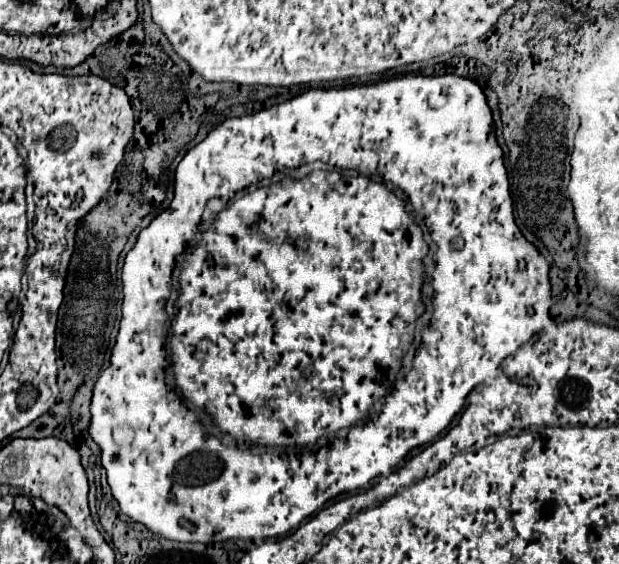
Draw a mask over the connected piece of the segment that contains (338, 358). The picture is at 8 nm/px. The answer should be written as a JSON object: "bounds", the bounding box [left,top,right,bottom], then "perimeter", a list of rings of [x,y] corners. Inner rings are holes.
{"bounds":[89,74,551,542],"perimeter":[[[455,74],[433,76],[433,78],[407,76],[407,78],[395,78],[395,80],[387,80],[387,82],[377,82],[377,84],[373,84],[373,86],[357,86],[357,88],[343,88],[343,90],[310,90],[301,94],[301,96],[297,96],[297,98],[293,98],[293,100],[287,100],[287,102],[283,102],[283,104],[271,106],[271,108],[261,110],[261,112],[257,112],[257,114],[241,116],[241,118],[227,118],[223,124],[219,124],[215,130],[211,130],[209,136],[207,136],[203,142],[199,142],[195,148],[191,148],[191,150],[185,154],[185,158],[179,162],[177,172],[175,172],[175,198],[173,198],[171,206],[169,206],[167,210],[159,213],[157,218],[153,218],[153,222],[151,222],[147,228],[143,228],[143,230],[139,232],[137,244],[133,246],[133,250],[131,250],[131,252],[127,254],[127,258],[125,258],[125,266],[123,266],[123,294],[125,294],[125,298],[123,298],[123,318],[121,318],[121,328],[119,328],[119,334],[117,334],[117,342],[115,342],[115,348],[113,348],[113,354],[111,354],[111,366],[101,374],[101,380],[97,380],[97,384],[95,384],[95,392],[93,392],[91,398],[91,426],[89,426],[89,436],[91,436],[101,449],[101,460],[103,460],[103,468],[107,470],[107,480],[109,480],[109,486],[111,486],[113,498],[119,502],[123,514],[127,514],[129,518],[133,518],[133,520],[139,522],[139,524],[145,524],[145,526],[147,526],[149,530],[153,530],[155,534],[159,534],[159,536],[163,536],[163,538],[167,538],[167,540],[175,540],[175,542],[219,542],[219,540],[229,540],[229,538],[269,538],[269,536],[283,536],[283,534],[293,532],[295,528],[299,528],[299,524],[301,524],[303,520],[307,520],[309,516],[313,516],[315,512],[319,512],[319,510],[323,508],[325,502],[337,498],[337,496],[343,494],[343,492],[359,492],[359,490],[367,488],[375,476],[381,476],[381,474],[387,476],[387,474],[391,474],[391,470],[393,470],[393,468],[395,468],[395,466],[397,466],[405,456],[407,457],[403,460],[403,465],[407,460],[409,460],[409,458],[412,458],[415,454],[419,454],[419,452],[421,452],[421,450],[426,446],[435,442],[453,428],[453,426],[457,425],[459,418],[461,418],[460,412],[462,414],[463,410],[467,408],[469,392],[472,392],[473,390],[481,390],[483,382],[487,382],[489,378],[493,378],[495,374],[499,374],[501,366],[507,364],[507,360],[511,360],[511,358],[519,352],[519,348],[523,348],[525,344],[531,344],[531,342],[535,342],[535,340],[539,338],[541,332],[535,332],[535,318],[539,316],[539,330],[541,330],[541,328],[543,328],[543,320],[547,320],[547,316],[549,316],[549,306],[551,306],[549,264],[547,264],[545,258],[543,258],[543,256],[533,248],[533,244],[527,242],[527,240],[523,238],[521,230],[519,230],[517,224],[515,224],[515,218],[513,218],[513,200],[511,200],[511,194],[509,194],[509,180],[507,180],[507,172],[505,172],[505,166],[503,166],[503,152],[501,152],[501,148],[499,148],[499,144],[497,144],[497,138],[495,138],[493,116],[491,116],[491,110],[489,110],[489,106],[487,106],[487,102],[485,102],[485,94],[483,94],[483,90],[481,90],[473,80],[469,80],[469,78],[461,78],[461,76],[455,76]],[[315,160],[321,160],[323,164],[335,168],[333,174],[319,174],[319,176],[327,176],[329,182],[307,182],[307,180],[297,180],[291,177],[284,177],[281,181],[273,183],[271,188],[253,188],[253,190],[247,190],[247,188],[251,188],[251,186],[255,186],[255,184],[259,184],[259,182],[263,182],[263,180],[273,178],[275,172],[283,172],[285,168],[295,170],[295,168],[299,168],[301,164],[311,164],[311,162],[315,162]],[[345,170],[363,172],[365,176],[361,176],[361,174],[359,174],[359,176],[347,176],[347,180],[341,182],[341,174],[349,174],[349,172],[345,172]],[[373,172],[377,172],[379,176],[383,176],[383,180],[387,180],[387,184],[391,184],[393,188],[399,188],[399,190],[401,190],[401,192],[411,200],[411,212],[417,212],[415,216],[419,216],[419,220],[423,220],[423,228],[429,230],[431,240],[433,240],[433,244],[435,244],[435,248],[437,248],[437,250],[433,252],[433,256],[431,256],[433,262],[435,262],[435,270],[429,274],[429,284],[433,286],[433,296],[431,296],[431,302],[433,302],[433,314],[431,314],[432,317],[429,324],[425,324],[421,330],[421,342],[419,342],[419,348],[417,348],[417,352],[415,352],[413,366],[411,366],[411,370],[407,372],[407,376],[403,376],[401,380],[395,380],[395,374],[399,372],[399,368],[401,368],[401,360],[403,360],[403,356],[407,354],[409,346],[415,344],[415,320],[417,320],[417,318],[423,314],[423,310],[425,310],[425,306],[423,306],[423,302],[421,302],[421,284],[423,284],[423,262],[421,262],[421,260],[427,256],[429,246],[427,246],[427,242],[423,240],[421,228],[419,228],[419,224],[415,222],[415,218],[409,214],[409,210],[407,210],[407,206],[405,206],[403,199],[397,198],[397,196],[395,196],[395,191],[388,188],[384,182],[367,177],[373,176]],[[239,190],[247,190],[247,192],[245,192],[243,196],[231,200],[231,202],[227,204],[227,208],[225,208],[225,210],[223,210],[223,212],[213,220],[211,228],[207,228],[207,230],[203,232],[203,240],[201,240],[201,244],[199,244],[191,254],[185,256],[185,264],[183,264],[181,278],[179,278],[181,296],[179,296],[177,306],[175,306],[175,310],[177,310],[177,312],[175,312],[175,318],[171,320],[171,330],[173,330],[173,336],[171,336],[171,350],[173,350],[173,372],[175,372],[175,382],[177,382],[177,386],[181,388],[181,392],[183,392],[183,396],[185,396],[187,400],[191,400],[197,408],[205,408],[207,414],[211,414],[211,416],[215,418],[215,422],[217,422],[217,426],[219,426],[221,432],[227,432],[227,434],[231,434],[235,440],[239,440],[239,446],[227,446],[227,444],[223,444],[215,434],[211,434],[211,432],[203,426],[203,422],[199,420],[199,416],[197,416],[193,410],[189,410],[189,408],[183,404],[179,392],[175,390],[175,386],[173,386],[171,380],[167,378],[167,372],[165,372],[165,370],[169,368],[170,360],[165,345],[167,343],[166,334],[168,332],[166,321],[167,319],[169,320],[169,316],[168,314],[166,315],[165,309],[159,307],[158,303],[161,302],[161,300],[167,300],[167,298],[169,298],[169,292],[171,292],[171,274],[173,274],[173,268],[175,268],[175,264],[177,264],[177,258],[183,256],[183,254],[187,252],[187,248],[193,246],[193,242],[195,242],[195,235],[199,232],[201,218],[205,209],[205,204],[203,204],[203,202],[209,200],[209,198],[213,198],[213,196],[221,196],[221,198],[229,200],[229,198],[231,198],[235,192],[239,192]],[[489,218],[497,218],[497,220],[499,220],[499,228],[489,226]],[[167,392],[173,394],[173,400],[171,400],[171,402],[173,402],[175,406],[179,406],[177,412],[179,412],[179,414],[183,412],[185,418],[181,418],[181,416],[175,418],[175,408],[171,408],[169,402],[163,400]],[[379,398],[383,398],[383,404],[381,404],[381,406],[375,406],[375,412],[369,412],[369,408],[373,406],[373,402],[377,402]],[[167,410],[169,410],[169,412],[173,410],[173,418],[169,416]],[[169,420],[175,420],[175,426],[177,426],[175,430],[169,428],[169,426],[171,426]],[[341,428],[347,428],[347,430],[349,430],[347,436],[343,436],[343,438],[337,440],[337,442],[329,442],[327,446],[319,446],[319,444],[317,444],[317,440],[319,440],[321,436],[335,436],[337,430],[341,430]]]}

